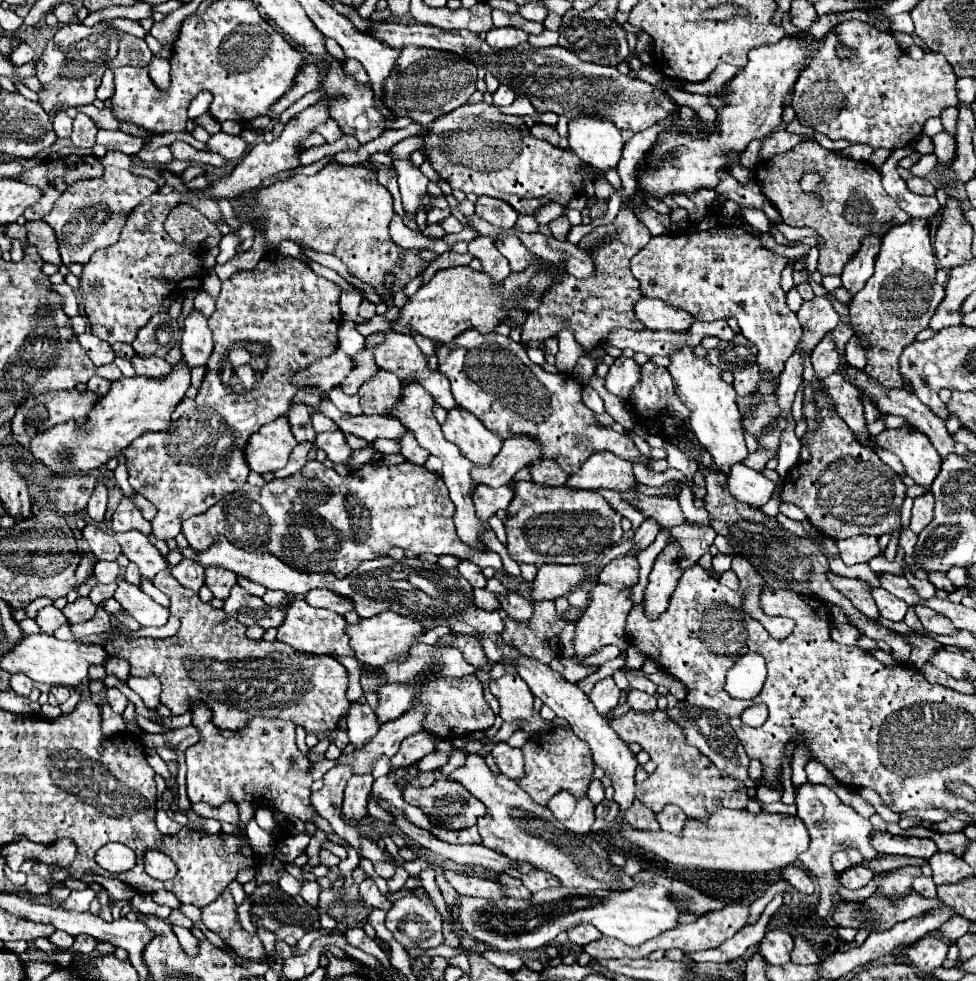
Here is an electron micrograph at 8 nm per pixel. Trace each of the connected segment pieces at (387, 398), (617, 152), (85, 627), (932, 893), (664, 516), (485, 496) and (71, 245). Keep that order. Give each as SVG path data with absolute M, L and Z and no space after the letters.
M378 369L358 391L360 405L366 415L388 415L392 401L398 401L400 395L400 379L384 369Z
M578 115L568 123L568 145L584 161L596 169L608 171L622 157L620 129L598 115Z
M98 607L96 615L90 621L82 621L82 623L74 623L70 625L70 631L76 639L80 637L88 637L88 635L96 635L96 633L106 633L110 629L110 621L108 621L108 613Z
M916 877L912 887L914 887L914 891L918 891L920 895L924 895L924 897L928 897L928 899L938 899L938 895L936 895L936 885L934 885L934 881L928 879L928 877Z
M636 489L618 491L624 501L634 505L644 517L654 517L662 527L676 527L678 523L688 523L682 509L674 497L648 497Z
M478 485L474 491L474 505L478 509L478 517L484 519L484 525L488 525L488 517L494 515L498 509L506 509L512 497L514 493L510 485L496 487L496 489L488 485Z
M108 167L98 179L84 179L70 185L54 203L54 209L44 215L44 221L56 231L62 263L66 267L72 263L86 265L94 251L114 245L130 211L136 207L136 201L144 201L148 191L158 191L158 185L152 179L132 175L118 167Z

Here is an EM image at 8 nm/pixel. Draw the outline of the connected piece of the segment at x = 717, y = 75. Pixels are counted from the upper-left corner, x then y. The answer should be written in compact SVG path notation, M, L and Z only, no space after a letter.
M718 65L716 71L708 77L708 81L702 83L682 83L684 91L688 93L704 93L704 95L714 95L724 89L724 85L738 73L736 67L732 65Z

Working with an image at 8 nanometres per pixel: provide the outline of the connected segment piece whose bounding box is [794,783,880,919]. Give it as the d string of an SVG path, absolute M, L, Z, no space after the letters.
M804 783L804 785L794 787L794 795L796 795L798 817L804 821L806 829L810 831L810 847L798 859L812 875L816 875L820 879L820 883L818 883L819 904L816 908L816 913L820 918L825 919L832 914L834 904L832 897L840 889L840 881L836 877L832 865L830 865L830 855L840 851L840 849L846 849L846 847L856 847L856 849L862 851L864 859L870 861L870 859L878 857L880 853L870 847L872 823L868 819L860 817L852 807L844 805L830 787L814 785L814 783Z

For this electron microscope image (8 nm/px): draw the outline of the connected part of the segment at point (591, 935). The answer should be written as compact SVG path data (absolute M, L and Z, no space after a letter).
M578 923L576 927L568 929L568 939L580 947L584 947L590 941L596 941L598 937L600 937L600 933L590 923Z

